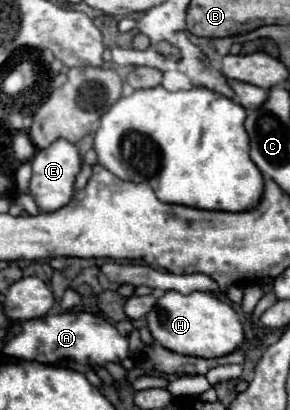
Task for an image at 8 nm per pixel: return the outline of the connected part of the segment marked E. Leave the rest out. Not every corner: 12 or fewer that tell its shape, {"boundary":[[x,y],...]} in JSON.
{"boundary":[[71,141],[37,151],[29,189],[39,209],[67,205],[81,169]]}

